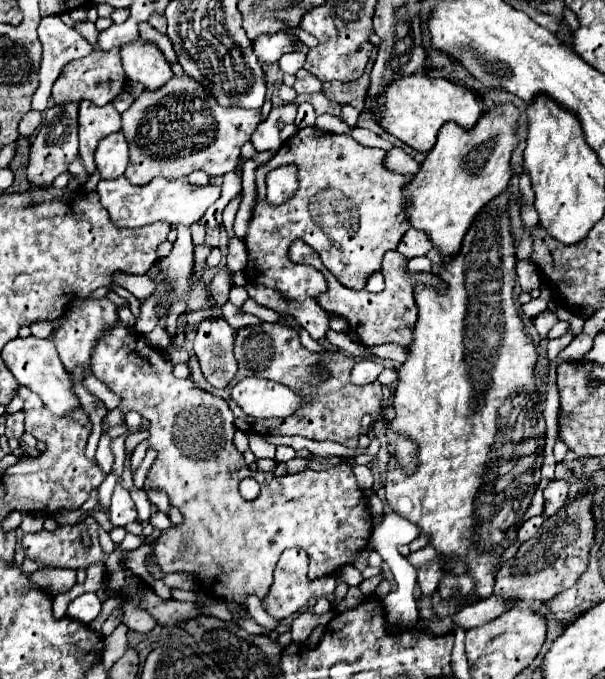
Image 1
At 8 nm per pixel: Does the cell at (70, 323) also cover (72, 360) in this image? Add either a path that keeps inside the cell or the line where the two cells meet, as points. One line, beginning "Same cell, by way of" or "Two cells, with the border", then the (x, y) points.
Same cell, by way of (70, 342)

